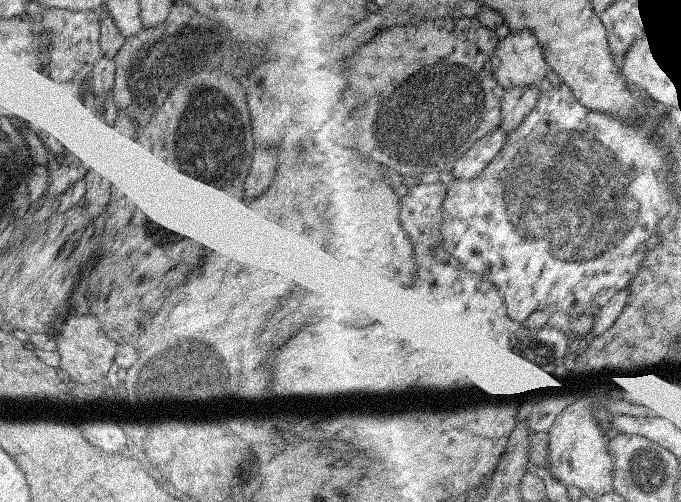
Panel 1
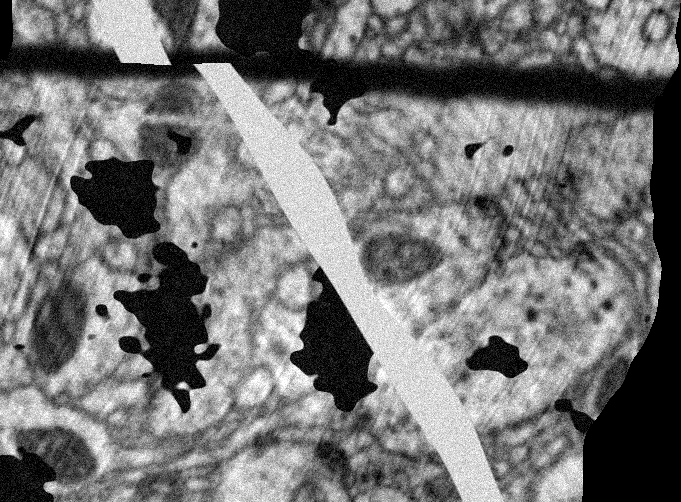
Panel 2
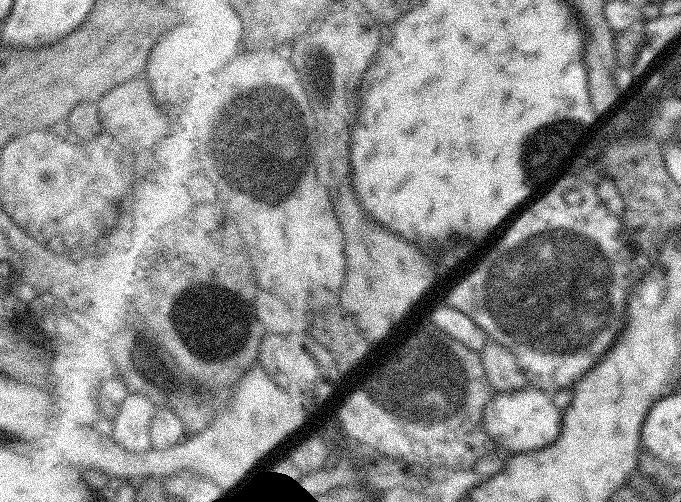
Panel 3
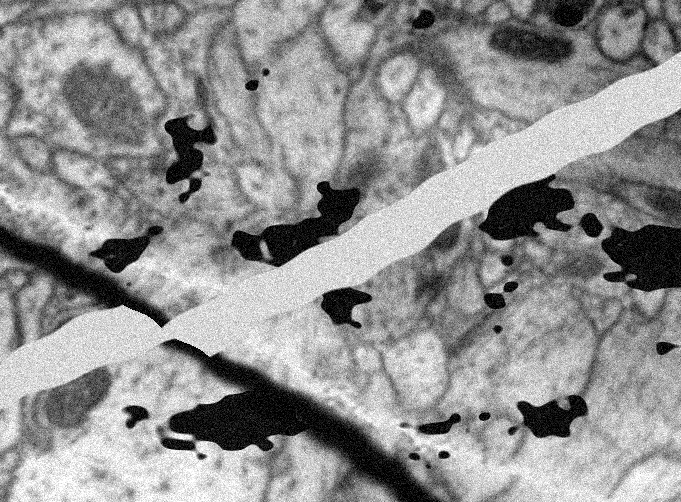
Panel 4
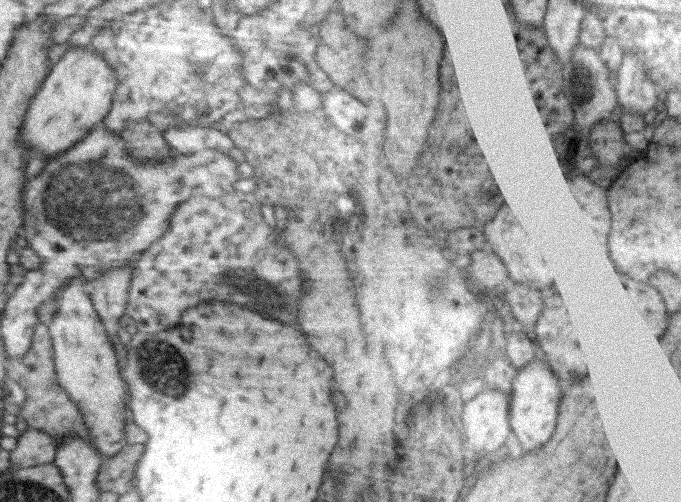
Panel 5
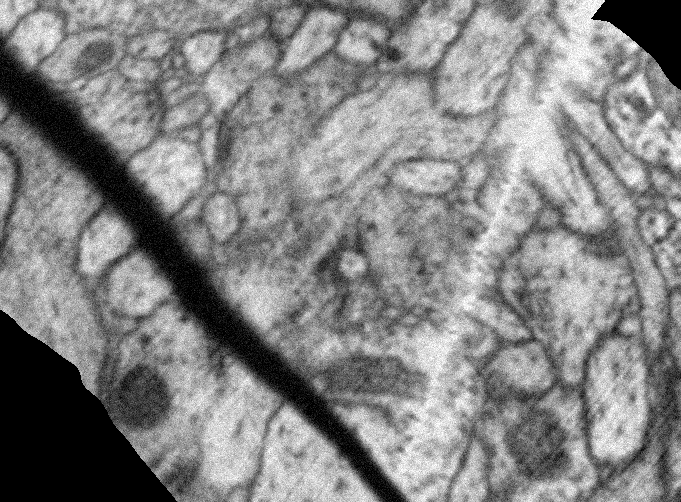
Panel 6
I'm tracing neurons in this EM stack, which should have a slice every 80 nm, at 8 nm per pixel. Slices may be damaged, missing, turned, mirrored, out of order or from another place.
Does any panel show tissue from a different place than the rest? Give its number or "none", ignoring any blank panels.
2

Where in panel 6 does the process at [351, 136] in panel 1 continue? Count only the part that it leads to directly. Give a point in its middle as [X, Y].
[576, 291]

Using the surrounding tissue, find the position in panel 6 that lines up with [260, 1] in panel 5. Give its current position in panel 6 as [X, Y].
[545, 160]

